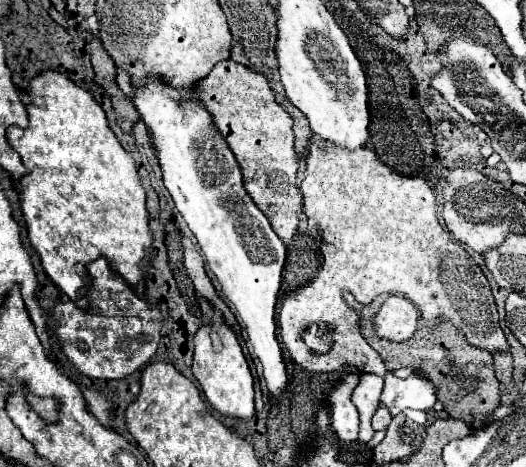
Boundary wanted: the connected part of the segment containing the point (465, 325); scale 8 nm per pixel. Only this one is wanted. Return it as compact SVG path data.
M318 138L310 146L300 190L304 196L304 214L308 216L308 234L316 238L324 258L318 274L326 272L334 278L334 282L340 282L342 288L361 305L370 304L378 294L402 294L390 296L376 312L372 326L380 338L390 342L410 340L418 324L418 306L426 326L432 326L438 318L444 318L460 328L470 344L488 350L490 354L508 350L506 336L498 324L498 312L488 280L470 254L456 240L452 240L448 230L438 224L436 196L424 178L394 172L370 146L348 150L330 140Z

